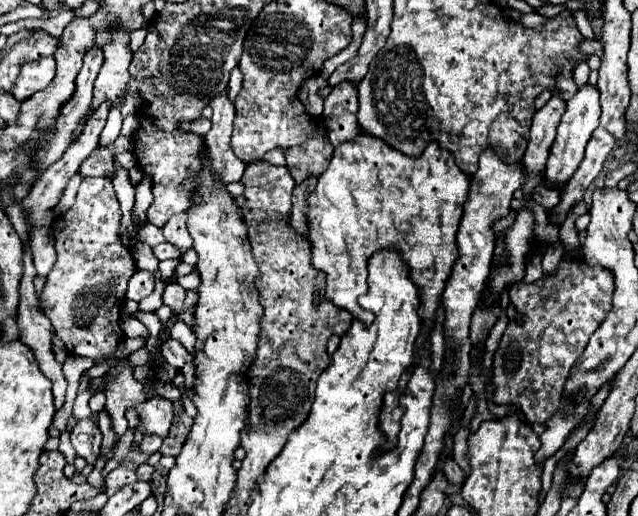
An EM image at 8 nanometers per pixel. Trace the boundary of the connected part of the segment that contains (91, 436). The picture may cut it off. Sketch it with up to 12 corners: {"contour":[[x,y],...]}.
{"contour":[[94,418],[80,420],[70,438],[78,456],[94,464],[102,432]]}

